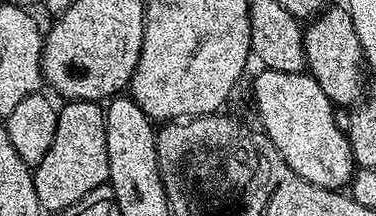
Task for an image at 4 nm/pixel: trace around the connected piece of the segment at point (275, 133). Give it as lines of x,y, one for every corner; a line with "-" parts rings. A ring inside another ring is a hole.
265,68
253,80
253,100
257,103
257,116
261,119
264,135
269,137
269,143
277,148
277,153
284,158
287,166
299,174
299,178
307,178
315,186
341,190
353,178
355,161
349,145
349,137
339,126
335,126
334,104
319,90
319,82
305,72
284,72

